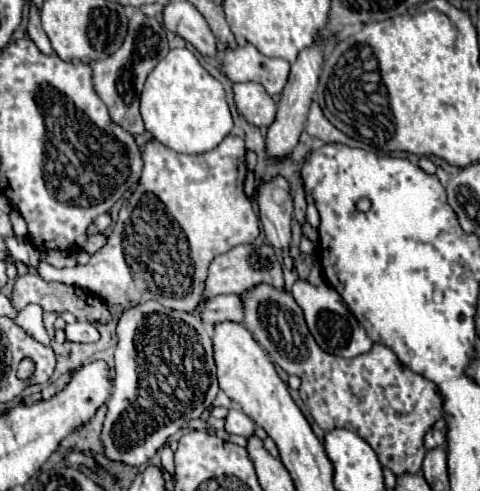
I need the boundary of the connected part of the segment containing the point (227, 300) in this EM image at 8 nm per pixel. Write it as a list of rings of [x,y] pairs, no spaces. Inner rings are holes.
[[[237,295],[211,297],[203,305],[199,305],[199,309],[195,309],[193,313],[195,315],[199,313],[199,319],[207,325],[215,325],[225,319],[243,321],[243,309],[241,309],[241,301]]]

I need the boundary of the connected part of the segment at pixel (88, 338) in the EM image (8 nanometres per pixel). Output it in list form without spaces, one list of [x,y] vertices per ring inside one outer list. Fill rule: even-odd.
[[[77,321],[73,325],[65,327],[65,335],[69,341],[79,341],[79,343],[95,343],[99,341],[99,331],[93,327],[93,323]]]

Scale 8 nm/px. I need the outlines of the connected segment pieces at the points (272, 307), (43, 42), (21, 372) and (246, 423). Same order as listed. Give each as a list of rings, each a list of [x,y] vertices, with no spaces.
[[[255,285],[255,289],[239,297],[245,299],[245,307],[249,307],[253,337],[269,359],[303,381],[299,395],[323,431],[343,427],[357,433],[373,447],[379,463],[389,467],[395,475],[421,471],[425,457],[423,435],[443,417],[441,397],[431,381],[401,365],[397,355],[381,343],[375,343],[369,353],[353,359],[341,359],[319,349],[307,329],[303,311],[285,289]]]
[[[31,3],[31,7],[29,7],[29,27],[27,27],[27,31],[29,31],[29,37],[31,37],[33,43],[39,47],[41,53],[45,53],[45,55],[51,55],[51,53],[53,53],[53,47],[51,47],[45,31],[41,29],[39,9],[37,9],[33,3]]]
[[[25,357],[25,359],[19,363],[19,367],[17,367],[17,377],[23,379],[23,381],[29,381],[29,379],[33,377],[33,373],[35,373],[35,363],[33,363],[29,357]]]
[[[229,409],[229,415],[225,417],[225,431],[231,435],[241,435],[245,439],[251,439],[255,435],[255,423],[239,409]]]

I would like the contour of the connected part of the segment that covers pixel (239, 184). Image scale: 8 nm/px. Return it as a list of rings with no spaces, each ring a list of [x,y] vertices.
[[[227,135],[215,149],[201,155],[177,153],[159,141],[143,145],[143,173],[137,189],[121,205],[113,233],[87,265],[55,269],[39,263],[45,281],[59,281],[87,291],[99,291],[109,305],[135,307],[155,299],[163,307],[191,313],[203,299],[203,283],[215,255],[235,245],[253,243],[259,219],[243,191],[247,175],[245,143]]]

